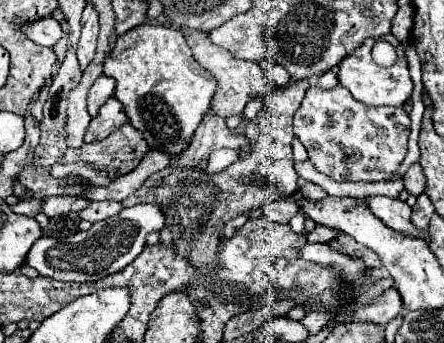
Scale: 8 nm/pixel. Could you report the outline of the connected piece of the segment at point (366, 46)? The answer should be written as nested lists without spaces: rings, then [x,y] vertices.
[[[391,33],[383,36],[383,39],[387,39],[389,43],[393,43],[397,47],[397,53],[399,53],[397,65],[387,67],[387,69],[377,67],[371,59],[371,50],[378,39],[367,38],[355,53],[351,53],[349,57],[345,57],[339,63],[337,75],[339,75],[339,83],[343,87],[347,87],[357,101],[361,101],[365,105],[393,105],[393,107],[397,107],[397,105],[403,105],[411,97],[413,81],[411,81],[411,75],[409,75],[409,63],[407,63],[407,55],[405,55],[403,44]]]

